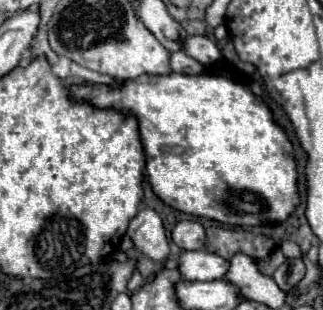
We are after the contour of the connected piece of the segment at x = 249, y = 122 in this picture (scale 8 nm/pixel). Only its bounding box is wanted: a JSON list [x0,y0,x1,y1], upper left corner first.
[70,73,300,227]

